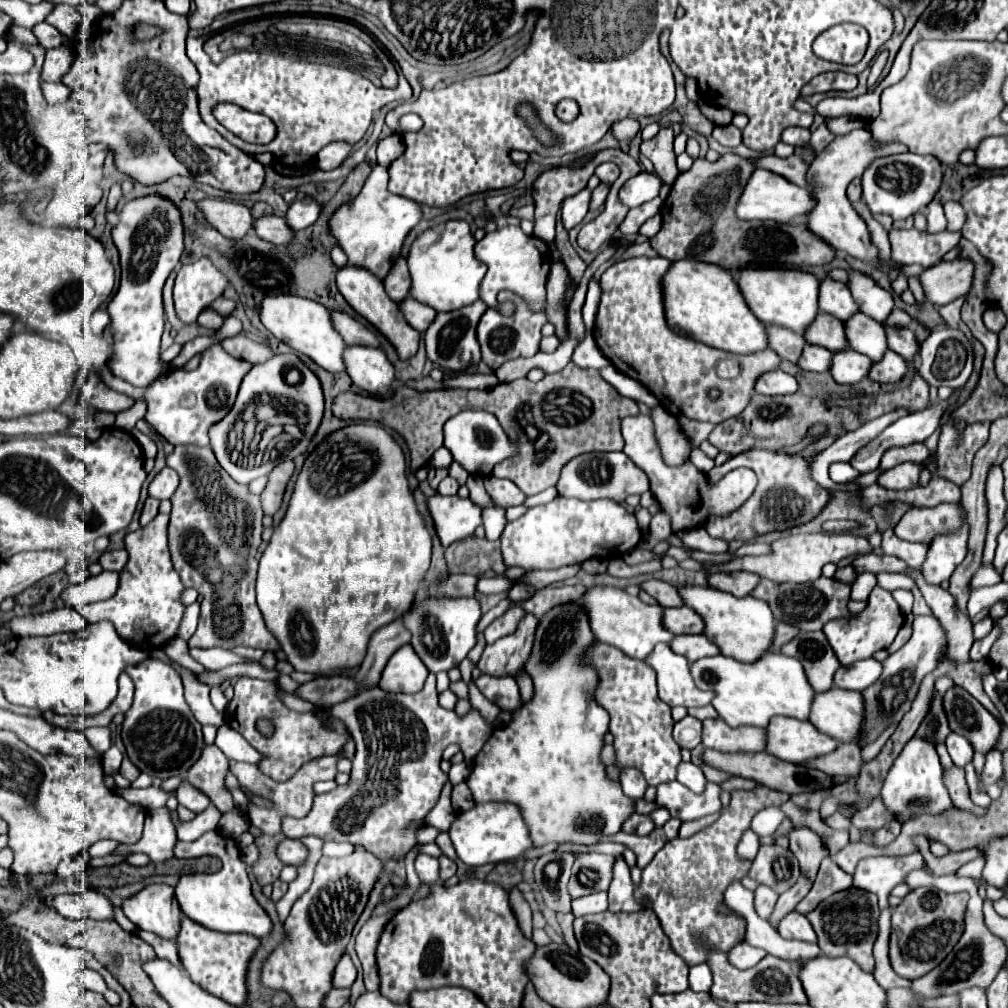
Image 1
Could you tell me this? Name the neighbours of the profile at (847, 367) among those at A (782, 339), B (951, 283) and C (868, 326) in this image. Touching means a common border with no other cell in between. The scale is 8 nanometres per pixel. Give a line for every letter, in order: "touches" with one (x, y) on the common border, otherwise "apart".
A: apart
B: apart
C: touches (861, 353)

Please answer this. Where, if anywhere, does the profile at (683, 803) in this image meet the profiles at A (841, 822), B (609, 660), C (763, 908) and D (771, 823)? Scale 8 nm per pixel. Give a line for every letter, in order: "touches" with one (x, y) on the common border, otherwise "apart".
A: apart
B: touches (665, 781)
C: apart
D: apart

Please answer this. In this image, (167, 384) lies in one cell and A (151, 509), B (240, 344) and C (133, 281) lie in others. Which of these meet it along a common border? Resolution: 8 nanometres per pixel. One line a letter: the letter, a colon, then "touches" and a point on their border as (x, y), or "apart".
A: apart
B: touches (234, 355)
C: touches (126, 380)

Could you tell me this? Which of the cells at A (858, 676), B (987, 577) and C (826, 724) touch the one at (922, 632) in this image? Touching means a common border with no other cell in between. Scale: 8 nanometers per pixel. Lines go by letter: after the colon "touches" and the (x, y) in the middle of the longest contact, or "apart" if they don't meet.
A: touches (877, 679)
B: apart
C: touches (865, 713)

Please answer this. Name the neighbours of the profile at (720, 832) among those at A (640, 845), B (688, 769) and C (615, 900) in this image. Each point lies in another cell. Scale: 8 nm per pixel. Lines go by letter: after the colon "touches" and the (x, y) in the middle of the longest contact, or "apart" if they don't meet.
A: touches (658, 851)
B: apart
C: touches (633, 897)

